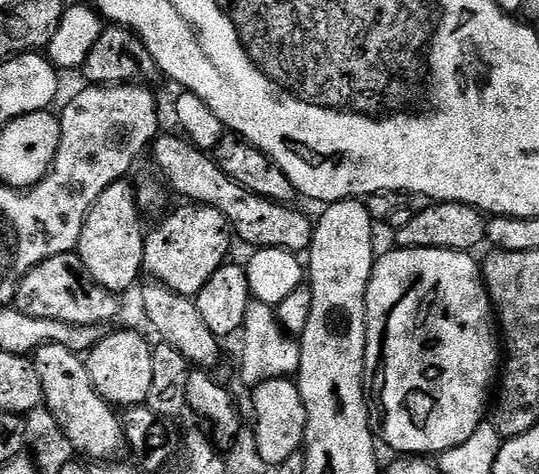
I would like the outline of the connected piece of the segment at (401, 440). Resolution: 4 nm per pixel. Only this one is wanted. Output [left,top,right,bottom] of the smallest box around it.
[366,247,500,454]

